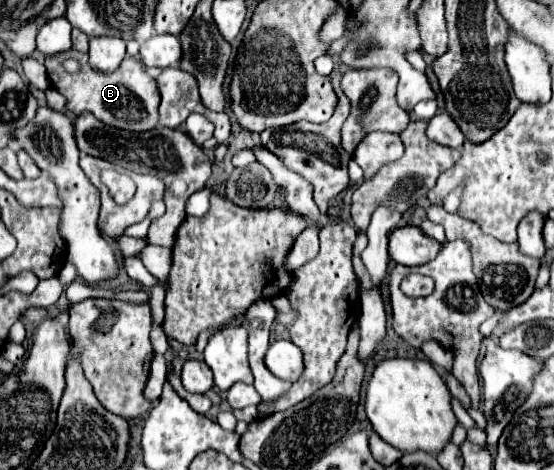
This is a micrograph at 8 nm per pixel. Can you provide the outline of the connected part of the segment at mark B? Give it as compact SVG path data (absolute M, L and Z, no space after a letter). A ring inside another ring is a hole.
M70 49L66 53L46 57L44 65L48 69L52 87L58 89L68 99L68 111L72 111L74 115L80 115L80 111L90 111L102 123L118 129L130 129L130 131L146 131L158 125L160 93L156 81L142 71L142 63L138 59L126 57L114 73L100 73L88 65L86 53L78 53ZM66 59L76 59L80 63L80 71L66 73L66 69L62 67Z

